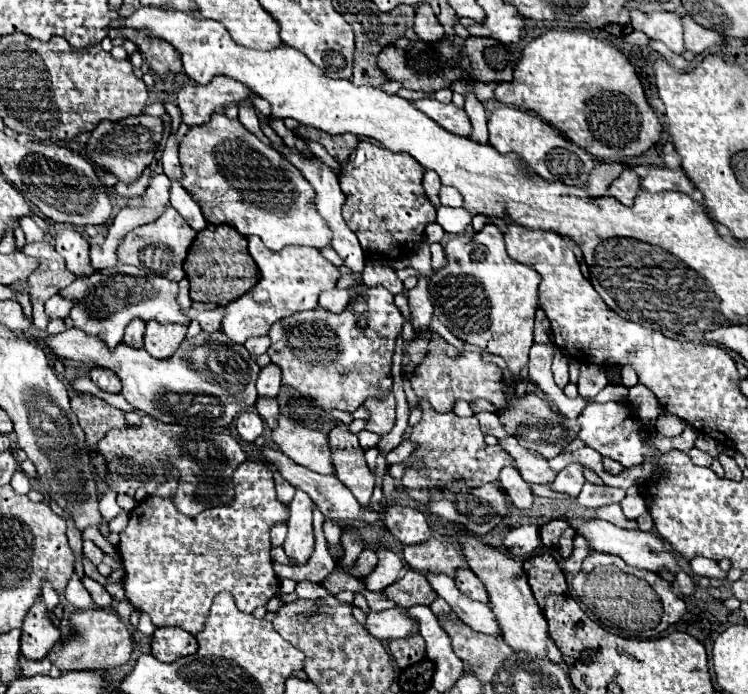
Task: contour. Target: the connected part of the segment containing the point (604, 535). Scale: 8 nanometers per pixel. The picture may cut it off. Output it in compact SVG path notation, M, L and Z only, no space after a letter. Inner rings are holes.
M588 520L582 522L578 526L578 534L584 536L592 548L596 548L596 552L606 552L606 554L614 554L620 556L624 562L628 562L634 568L644 568L650 572L662 572L668 570L672 574L678 572L676 566L676 556L672 552L672 548L656 534L656 532L642 532L642 530L622 530L606 520ZM656 548L656 552L654 552Z

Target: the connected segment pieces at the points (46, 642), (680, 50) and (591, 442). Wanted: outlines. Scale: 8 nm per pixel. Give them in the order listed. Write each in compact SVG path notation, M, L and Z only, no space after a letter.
M40 598L24 618L22 624L22 656L28 660L42 660L48 656L48 652L54 648L54 644L60 640L60 630L52 624L46 604Z
M632 10L632 28L644 32L652 40L664 42L674 54L684 54L684 28L682 28L682 16L676 12L652 12L644 14L638 10Z
M588 402L584 412L578 416L578 424L582 430L578 432L578 438L584 440L586 446L598 450L602 456L612 458L620 462L624 468L632 468L644 462L644 456L652 452L654 448L646 446L646 432L642 430L640 420L632 412L632 408L618 404L618 402L606 402L606 404L594 404Z

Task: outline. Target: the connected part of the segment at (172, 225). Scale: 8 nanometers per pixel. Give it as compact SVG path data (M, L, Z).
M168 206L168 210L156 222L138 226L132 232L128 232L128 236L118 246L116 254L122 264L132 264L132 266L138 266L146 272L180 282L182 278L186 278L182 264L188 256L188 248L194 238L196 238L196 232L186 224L186 220L172 206Z

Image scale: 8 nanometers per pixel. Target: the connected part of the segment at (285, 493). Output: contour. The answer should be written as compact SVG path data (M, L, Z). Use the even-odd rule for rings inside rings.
M278 478L278 482L276 482L276 492L278 492L278 498L280 498L282 504L290 504L296 488L294 488L292 484L288 484L288 480Z

